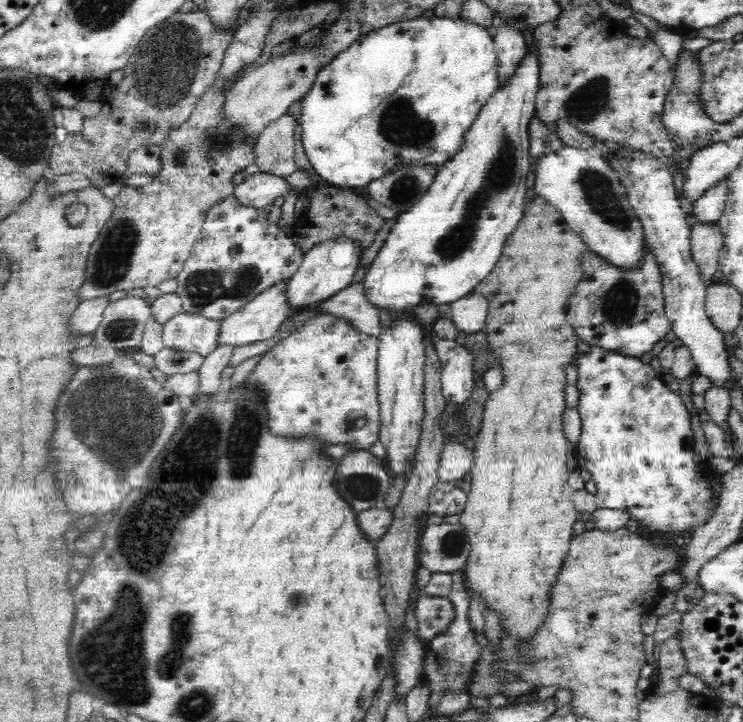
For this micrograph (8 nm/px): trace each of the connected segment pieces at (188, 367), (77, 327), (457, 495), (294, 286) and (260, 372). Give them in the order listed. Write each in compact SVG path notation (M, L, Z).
M164 347L154 356L155 366L164 374L186 374L197 371L204 362L196 352L180 352Z
M108 294L82 301L70 318L70 329L76 336L93 334L103 320L104 309L110 302Z
M438 481L429 494L428 514L438 516L452 516L460 514L464 510L467 501L467 493L457 488L454 483Z
M348 238L330 239L321 242L312 248L303 260L299 270L286 280L286 303L293 310L293 314L311 308L316 304L330 298L332 294L346 288L352 276L359 268L361 246Z
M320 313L314 315L312 320L308 320L298 332L290 334L287 338L280 340L270 350L262 354L260 361L249 372L248 385L254 385L266 401L266 410L268 414L268 431L280 437L286 438L316 438L316 441L322 444L342 444L348 445L356 450L369 450L370 446L379 438L380 428L380 407L377 397L377 356L378 356L378 339L368 334L358 332L354 326L348 323L345 318L338 318L334 315Z

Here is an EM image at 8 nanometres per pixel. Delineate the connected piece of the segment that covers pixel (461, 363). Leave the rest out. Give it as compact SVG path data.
M434 331L430 332L430 343L440 359L440 382L445 400L452 404L465 402L475 380L472 354L456 341L439 338Z

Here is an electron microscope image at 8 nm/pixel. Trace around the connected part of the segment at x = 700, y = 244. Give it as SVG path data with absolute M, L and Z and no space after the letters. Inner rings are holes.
M698 224L691 229L690 244L693 262L699 267L704 285L711 285L712 277L719 270L723 237L720 228Z

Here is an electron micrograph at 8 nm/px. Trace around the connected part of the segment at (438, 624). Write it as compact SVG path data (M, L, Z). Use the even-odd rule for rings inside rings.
M417 594L414 599L417 634L425 644L432 641L452 622L454 607L448 598Z

